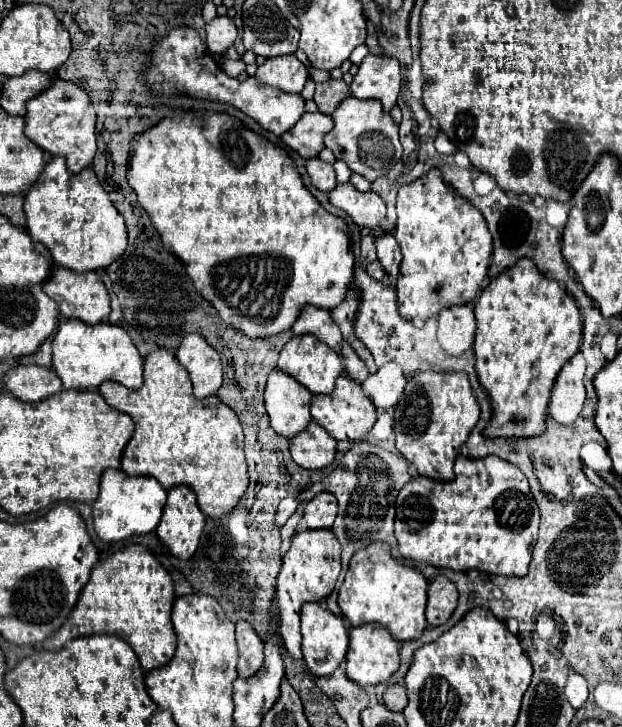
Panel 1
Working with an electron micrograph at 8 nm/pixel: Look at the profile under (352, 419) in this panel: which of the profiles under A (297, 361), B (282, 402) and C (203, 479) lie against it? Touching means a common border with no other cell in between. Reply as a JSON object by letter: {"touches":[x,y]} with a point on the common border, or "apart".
{"A":{"touches":[331,390]},"B":{"touches":[309,408]},"C":"apart"}

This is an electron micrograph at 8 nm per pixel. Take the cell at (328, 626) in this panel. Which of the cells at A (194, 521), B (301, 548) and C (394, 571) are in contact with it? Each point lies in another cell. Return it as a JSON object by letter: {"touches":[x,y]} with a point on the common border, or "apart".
{"A":"apart","B":{"touches":[299,625]},"C":{"touches":[346,621]}}

